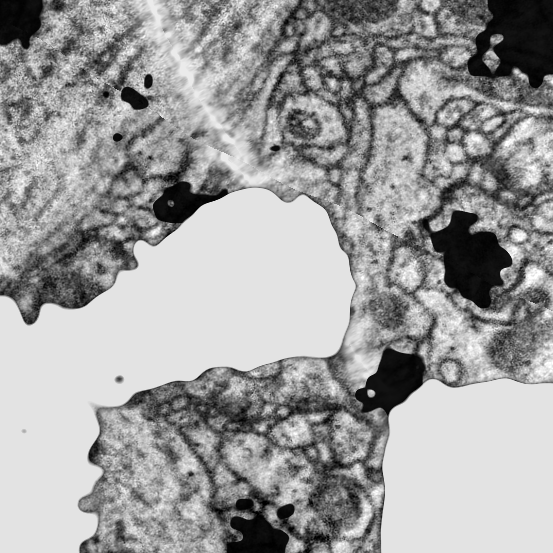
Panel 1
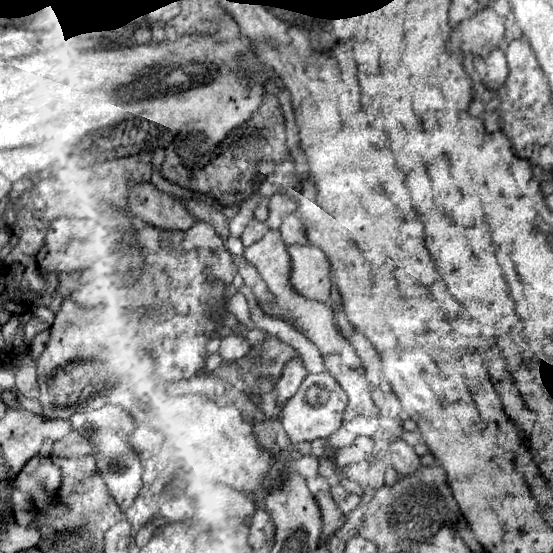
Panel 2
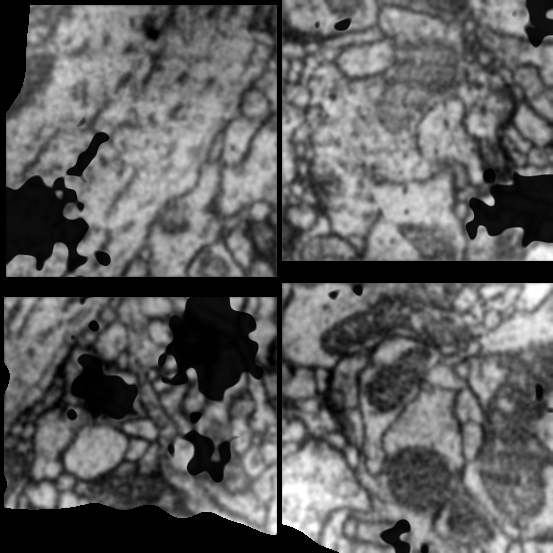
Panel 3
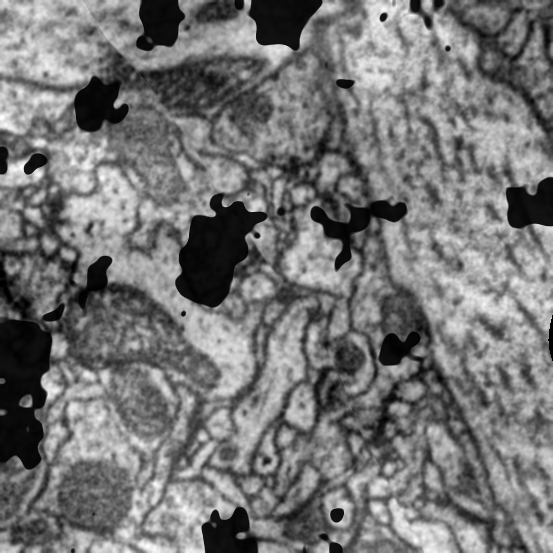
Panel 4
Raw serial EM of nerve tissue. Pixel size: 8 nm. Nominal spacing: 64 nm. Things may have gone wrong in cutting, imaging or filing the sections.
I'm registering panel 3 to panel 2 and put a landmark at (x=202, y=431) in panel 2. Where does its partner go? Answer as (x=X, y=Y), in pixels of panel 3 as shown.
(x=319, y=320)

